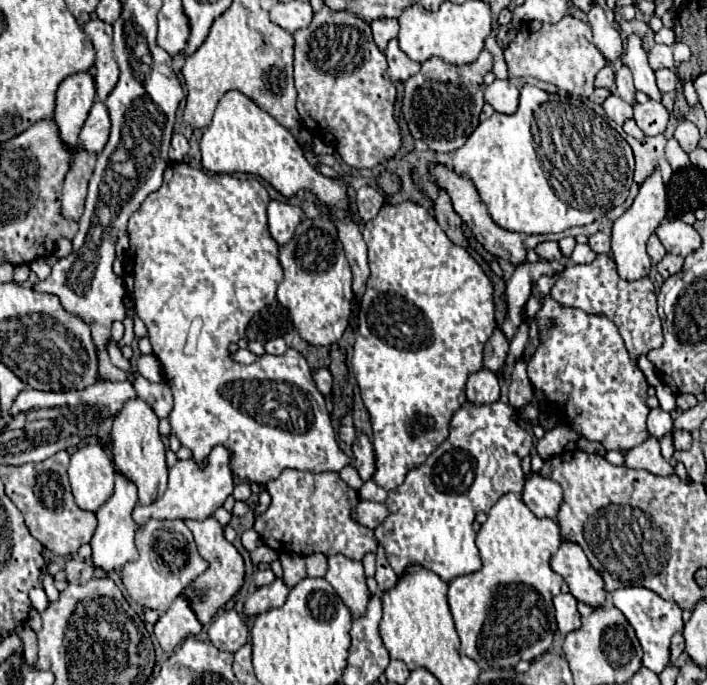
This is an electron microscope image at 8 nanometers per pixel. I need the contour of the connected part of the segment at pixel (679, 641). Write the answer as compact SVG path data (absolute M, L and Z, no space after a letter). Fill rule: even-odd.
M676 633L670 643L670 663L676 663L676 659L680 657L682 651L684 651L684 637L682 637L682 633Z

